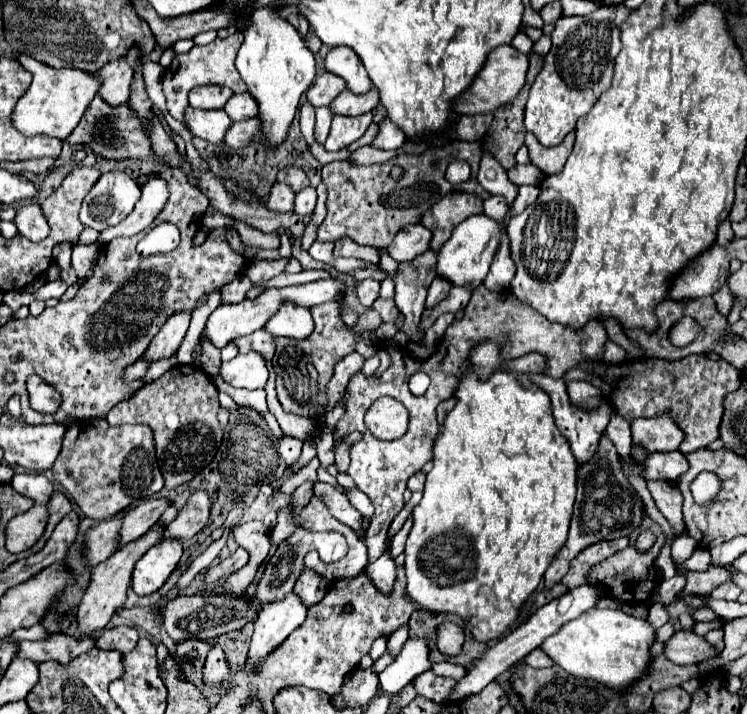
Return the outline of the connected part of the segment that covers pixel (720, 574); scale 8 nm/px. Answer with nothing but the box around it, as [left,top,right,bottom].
[678,566,730,598]

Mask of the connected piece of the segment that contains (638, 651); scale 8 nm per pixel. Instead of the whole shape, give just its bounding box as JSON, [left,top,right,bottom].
[540,608,654,690]

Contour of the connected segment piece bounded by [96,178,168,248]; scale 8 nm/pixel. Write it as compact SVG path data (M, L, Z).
M152 178L144 188L142 196L136 204L136 208L114 228L106 228L98 236L98 246L104 248L104 244L110 244L110 240L118 236L134 236L142 230L146 230L152 220L158 216L158 212L164 208L168 200L168 184L160 178Z

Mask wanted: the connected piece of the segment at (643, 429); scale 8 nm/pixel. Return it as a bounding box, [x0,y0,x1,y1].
[630,416,684,452]

